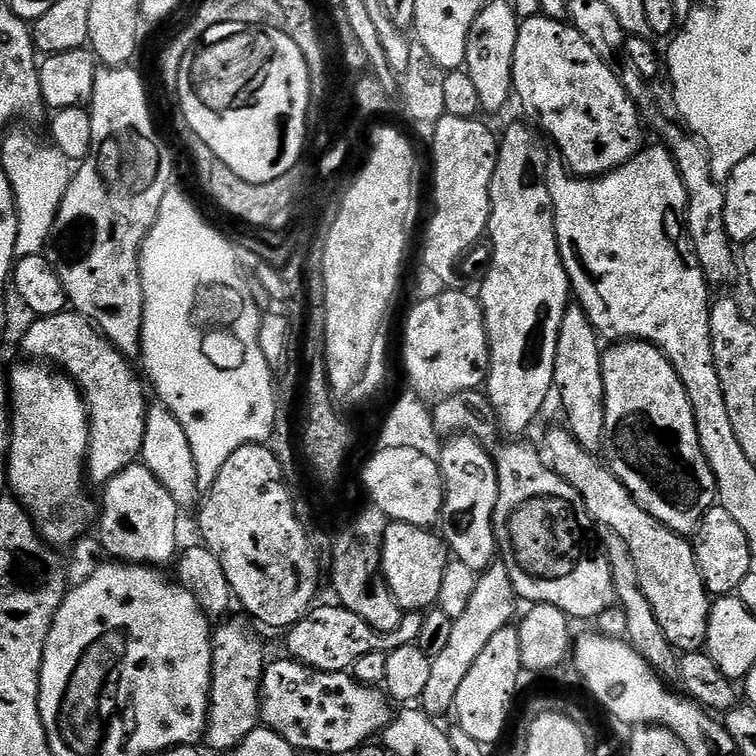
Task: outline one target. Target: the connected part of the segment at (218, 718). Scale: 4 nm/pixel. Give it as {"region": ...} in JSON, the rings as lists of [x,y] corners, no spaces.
{"region":[[[227,620],[220,622],[225,624],[217,623],[212,634],[212,681],[208,695],[208,726],[204,730],[206,744],[224,754],[231,753],[255,728],[261,727],[260,683],[266,667],[264,644],[252,633],[253,625]]]}

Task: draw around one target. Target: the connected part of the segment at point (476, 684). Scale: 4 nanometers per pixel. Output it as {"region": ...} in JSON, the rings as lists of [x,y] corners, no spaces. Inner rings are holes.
{"region":[[[509,626],[498,630],[482,654],[470,666],[470,674],[462,682],[456,695],[454,705],[455,723],[470,738],[474,738],[482,746],[496,744],[504,736],[504,727],[508,724],[508,715],[512,712],[512,699],[516,696],[516,687],[520,684],[523,662],[519,645],[519,630],[516,626]]]}

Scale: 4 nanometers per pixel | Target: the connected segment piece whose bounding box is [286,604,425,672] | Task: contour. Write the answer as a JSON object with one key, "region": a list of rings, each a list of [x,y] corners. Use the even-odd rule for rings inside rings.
{"region":[[[339,604],[333,606],[313,607],[296,625],[287,629],[287,655],[319,672],[349,671],[356,660],[370,652],[390,653],[404,645],[417,643],[422,631],[425,613],[423,611],[405,611],[402,622],[395,631],[382,632],[374,630],[368,622],[359,618],[358,614],[346,610]]]}

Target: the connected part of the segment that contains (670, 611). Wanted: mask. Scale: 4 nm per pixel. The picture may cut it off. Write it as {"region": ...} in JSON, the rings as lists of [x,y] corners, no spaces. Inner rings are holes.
{"region":[[[567,427],[552,428],[544,436],[542,452],[546,457],[546,463],[558,473],[566,482],[578,490],[582,502],[586,506],[588,515],[592,517],[597,525],[605,524],[603,527],[609,532],[617,532],[619,536],[628,543],[628,554],[634,564],[636,577],[640,583],[642,594],[654,606],[654,614],[662,626],[668,641],[677,650],[696,650],[704,644],[708,633],[708,609],[710,607],[710,593],[704,589],[702,574],[698,570],[698,562],[694,558],[694,550],[691,543],[681,533],[671,532],[666,525],[658,522],[646,510],[634,502],[632,495],[626,490],[626,486],[612,473],[611,468],[596,461],[593,453],[587,452],[585,448],[576,441],[576,437],[568,431]]]}

